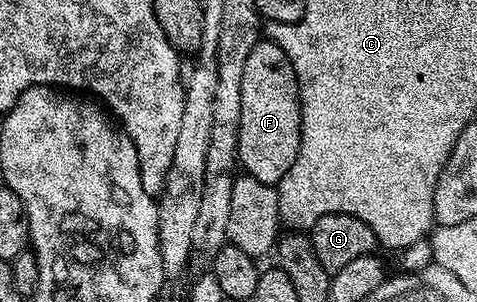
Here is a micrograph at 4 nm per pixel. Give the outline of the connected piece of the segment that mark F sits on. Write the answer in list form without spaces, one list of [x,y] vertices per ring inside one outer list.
[[[260,41],[252,49],[244,65],[244,77],[240,84],[240,137],[238,138],[238,162],[245,174],[256,177],[256,181],[276,185],[292,169],[296,153],[300,153],[302,140],[302,106],[298,96],[298,78],[288,61],[288,53],[280,45]]]

